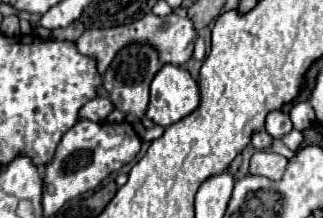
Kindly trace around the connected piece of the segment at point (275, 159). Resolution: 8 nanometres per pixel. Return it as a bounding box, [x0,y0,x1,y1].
[249,151,287,181]

